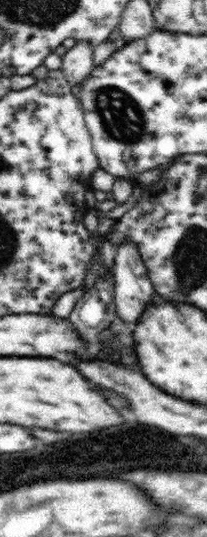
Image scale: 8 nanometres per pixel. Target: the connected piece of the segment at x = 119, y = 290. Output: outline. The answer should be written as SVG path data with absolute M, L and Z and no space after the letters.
M134 241L120 243L116 252L112 270L116 312L134 324L144 306L154 300L155 290Z

